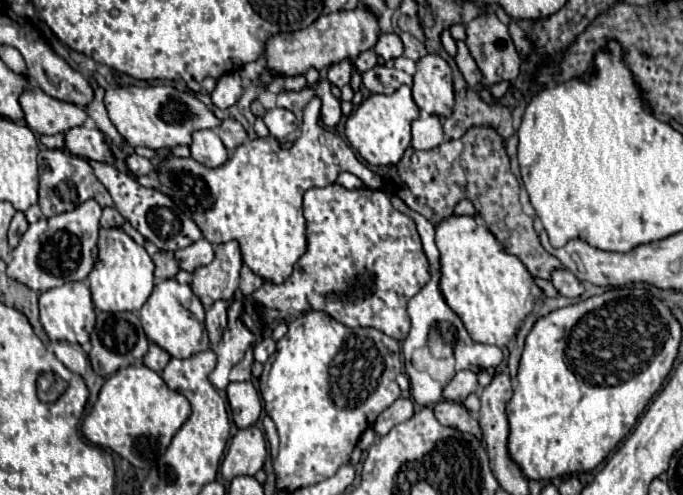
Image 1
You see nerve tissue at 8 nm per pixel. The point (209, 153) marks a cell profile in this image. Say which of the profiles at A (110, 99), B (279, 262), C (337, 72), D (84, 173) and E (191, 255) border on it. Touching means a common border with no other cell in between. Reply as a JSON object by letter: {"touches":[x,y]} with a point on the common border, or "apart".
{"A":{"touches":[199,129]},"B":{"touches":[209,167]},"C":"apart","D":"apart","E":"apart"}

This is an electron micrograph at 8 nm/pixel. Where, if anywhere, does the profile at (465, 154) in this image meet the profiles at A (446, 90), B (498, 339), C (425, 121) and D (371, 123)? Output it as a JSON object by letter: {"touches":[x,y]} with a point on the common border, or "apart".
{"A":"apart","B":{"touches":[503,246]},"C":{"touches":[427,149]},"D":{"touches":[401,157]}}

